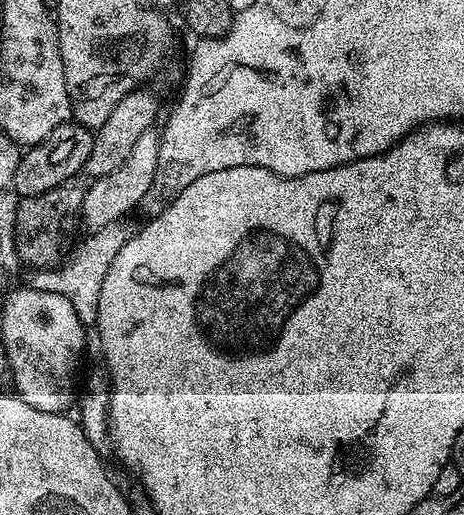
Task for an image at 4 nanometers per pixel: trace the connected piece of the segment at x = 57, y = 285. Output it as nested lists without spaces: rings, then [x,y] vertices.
[[[129,218],[117,220],[89,234],[91,236],[74,246],[73,253],[71,253],[71,248],[60,264],[52,268],[30,271],[29,280],[27,280],[28,287],[67,298],[71,302],[75,314],[86,326],[96,325],[99,290],[103,290],[103,278],[107,276],[111,262],[115,262],[115,254],[119,254],[119,250],[123,250],[123,246],[133,236],[135,224],[132,224],[131,220]]]

